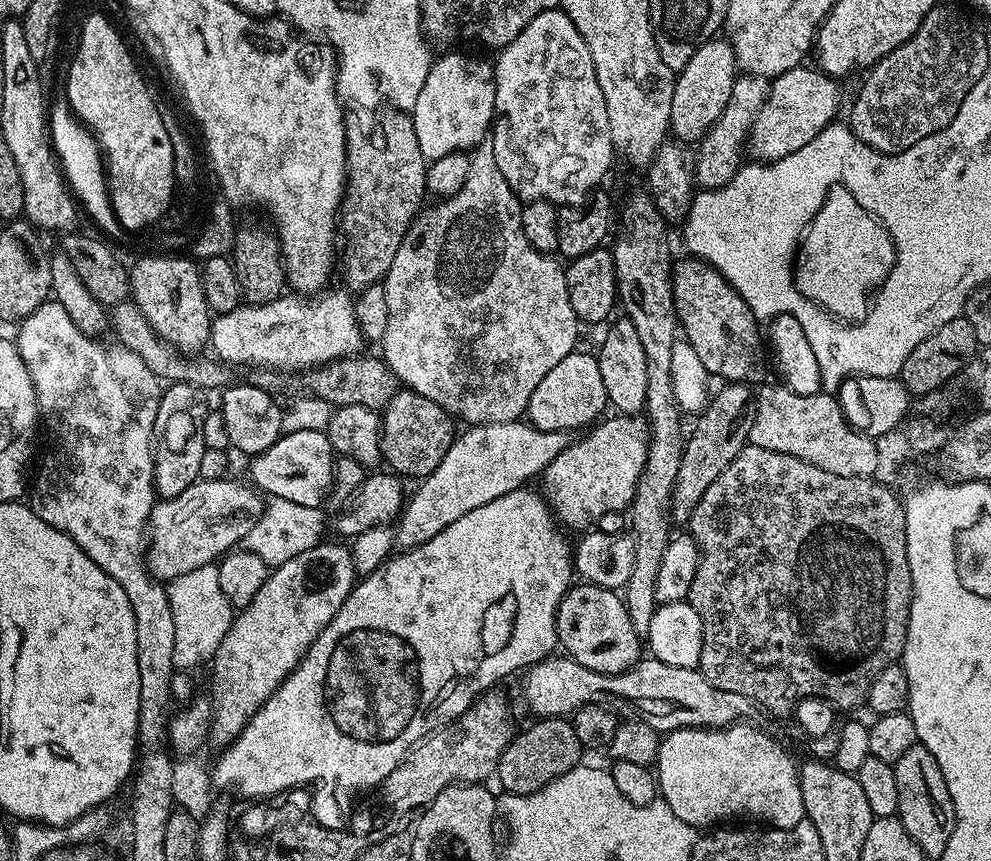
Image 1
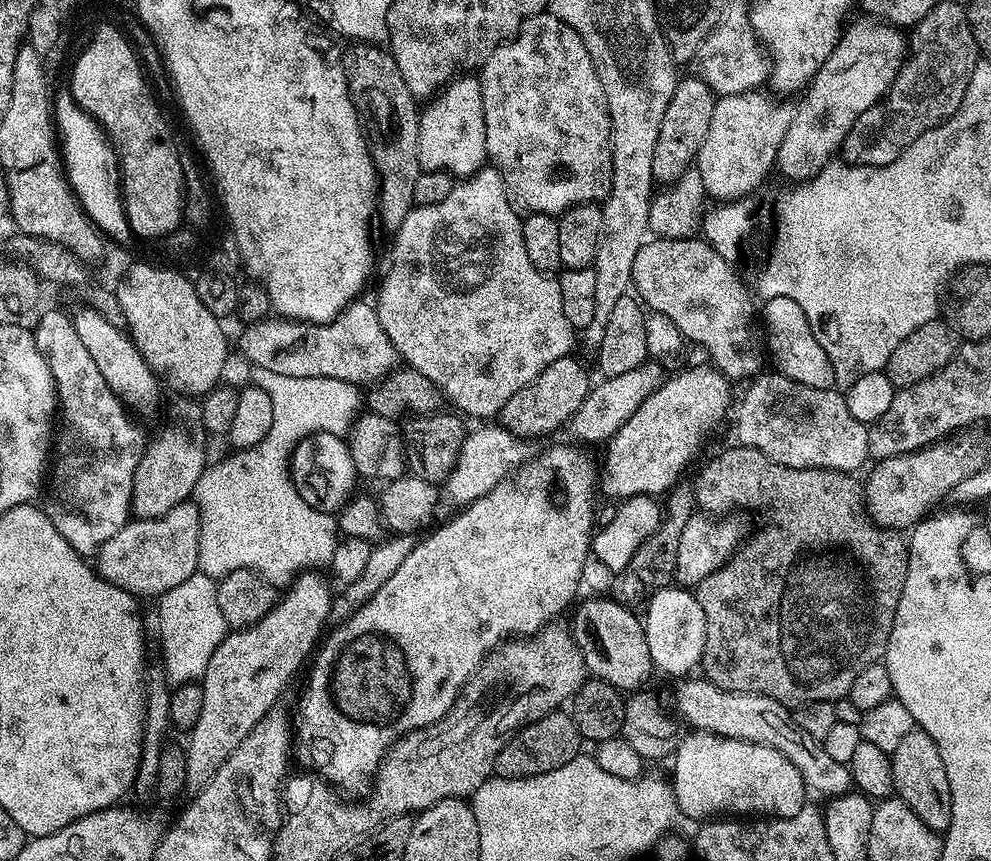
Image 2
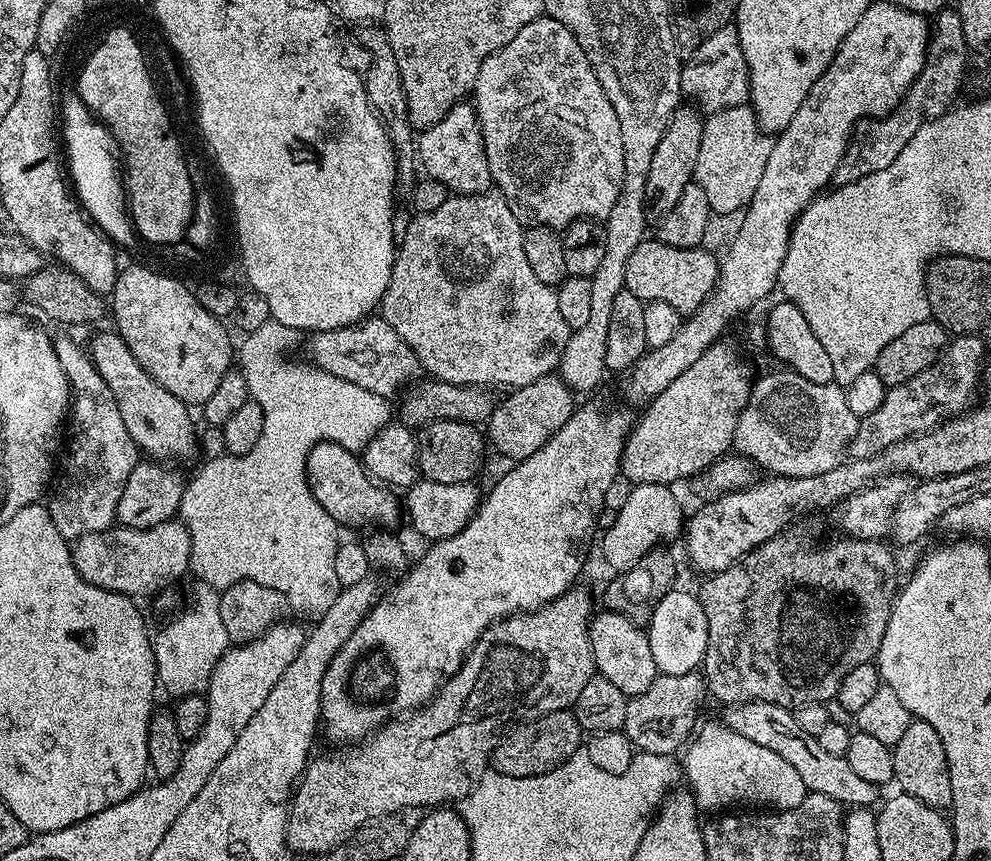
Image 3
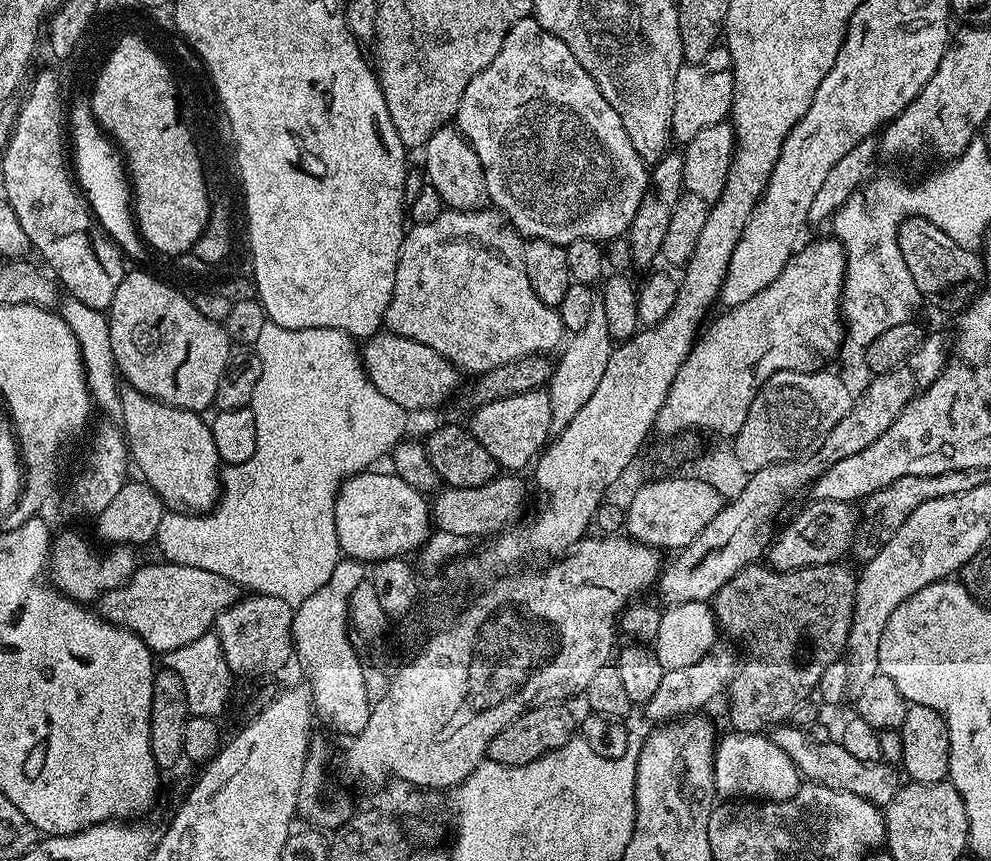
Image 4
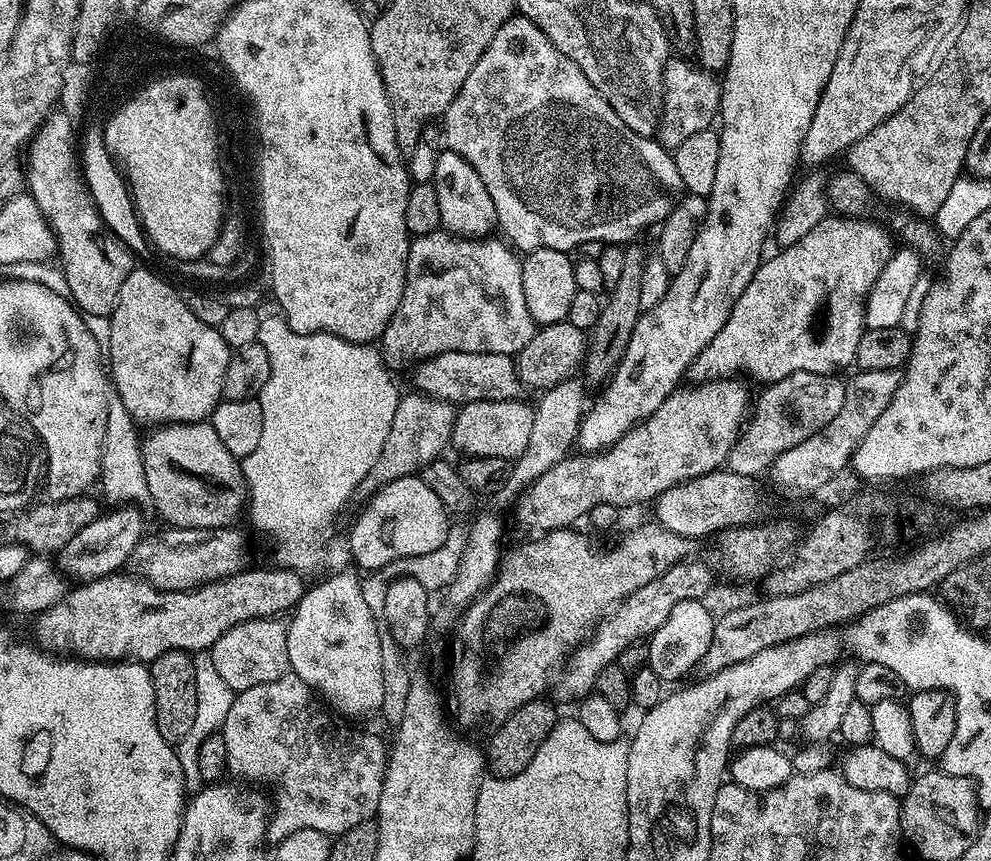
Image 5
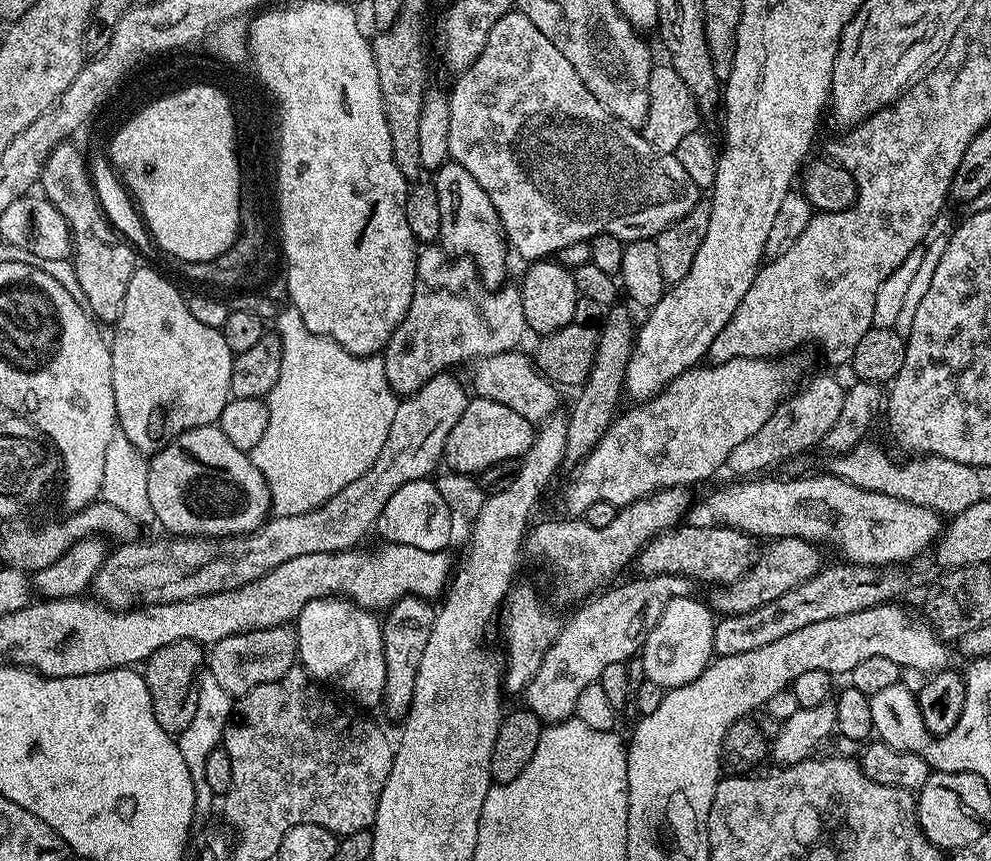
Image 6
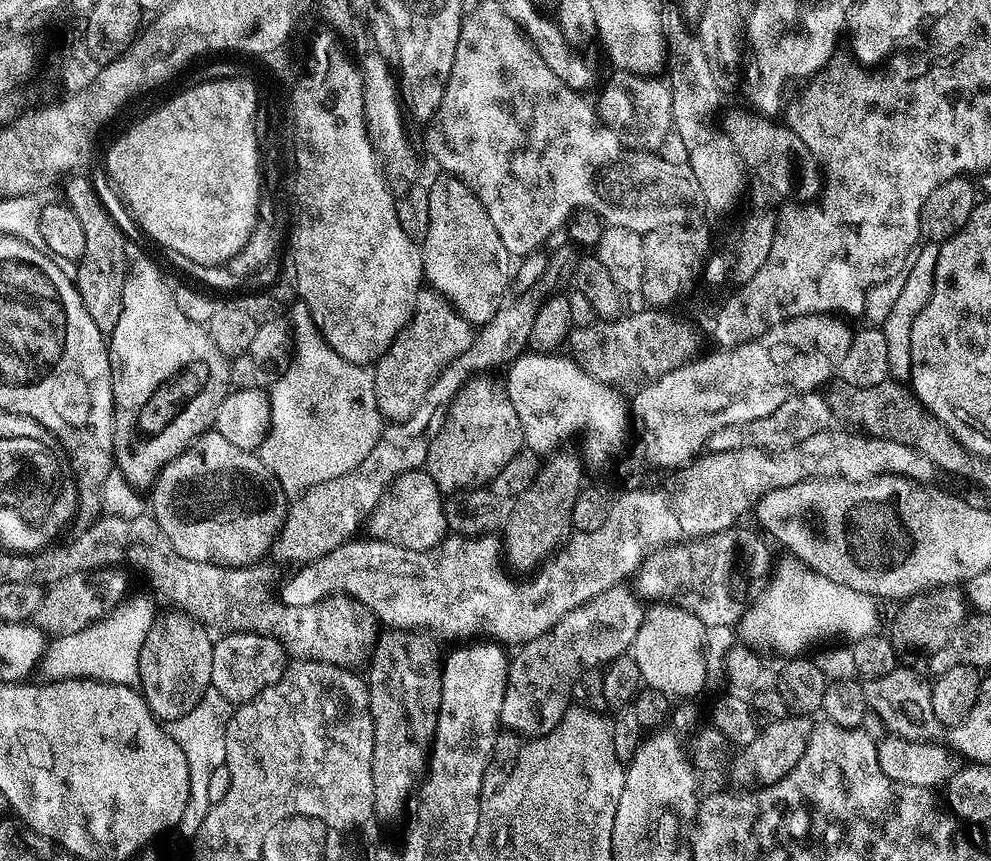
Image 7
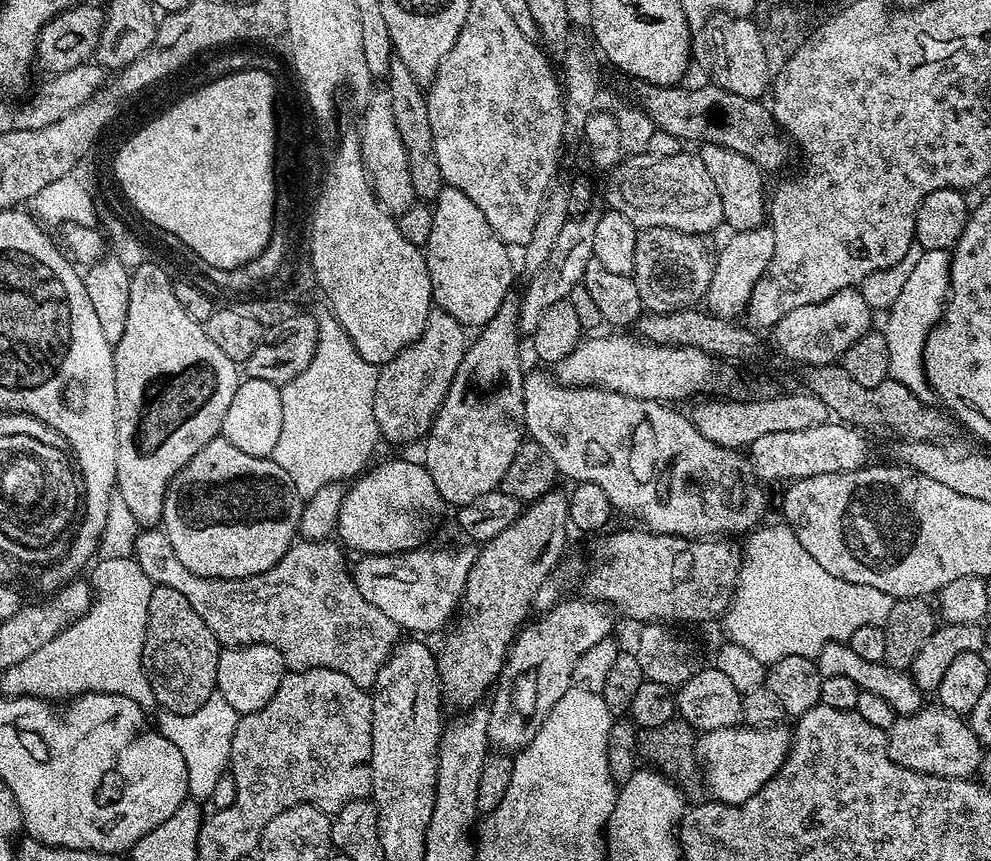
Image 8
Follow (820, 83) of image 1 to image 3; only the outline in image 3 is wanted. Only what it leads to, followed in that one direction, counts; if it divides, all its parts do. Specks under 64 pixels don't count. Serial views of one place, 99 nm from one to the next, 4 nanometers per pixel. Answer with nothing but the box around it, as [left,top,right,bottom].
[694,103,773,216]

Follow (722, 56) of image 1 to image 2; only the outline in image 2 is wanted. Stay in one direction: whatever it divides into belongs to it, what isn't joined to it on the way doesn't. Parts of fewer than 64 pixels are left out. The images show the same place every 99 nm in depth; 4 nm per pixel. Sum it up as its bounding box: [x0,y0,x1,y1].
[653,74,718,185]

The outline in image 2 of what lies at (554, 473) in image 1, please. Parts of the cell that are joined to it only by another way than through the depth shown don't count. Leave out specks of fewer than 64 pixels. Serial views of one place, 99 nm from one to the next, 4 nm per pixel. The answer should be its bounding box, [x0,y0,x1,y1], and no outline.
[598,366,729,502]

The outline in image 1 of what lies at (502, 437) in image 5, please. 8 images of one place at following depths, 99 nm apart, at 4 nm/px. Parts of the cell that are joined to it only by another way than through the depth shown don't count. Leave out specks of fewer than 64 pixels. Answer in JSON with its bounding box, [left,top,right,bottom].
[526,350,609,433]

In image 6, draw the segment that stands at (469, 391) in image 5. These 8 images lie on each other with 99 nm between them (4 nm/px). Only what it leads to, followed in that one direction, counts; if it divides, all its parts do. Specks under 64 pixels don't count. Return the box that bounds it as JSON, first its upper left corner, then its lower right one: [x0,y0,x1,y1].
[470,351,560,426]

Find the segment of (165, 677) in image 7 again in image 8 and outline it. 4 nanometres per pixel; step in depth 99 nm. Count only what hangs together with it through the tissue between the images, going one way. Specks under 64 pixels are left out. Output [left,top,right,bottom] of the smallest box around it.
[144,585,222,714]

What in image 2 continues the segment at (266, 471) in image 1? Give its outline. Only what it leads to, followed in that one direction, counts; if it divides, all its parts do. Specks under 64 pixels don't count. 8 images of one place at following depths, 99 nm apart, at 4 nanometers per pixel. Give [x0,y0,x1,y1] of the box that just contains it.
[290,432,358,514]

